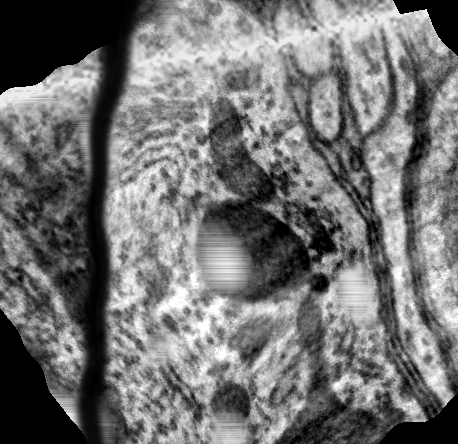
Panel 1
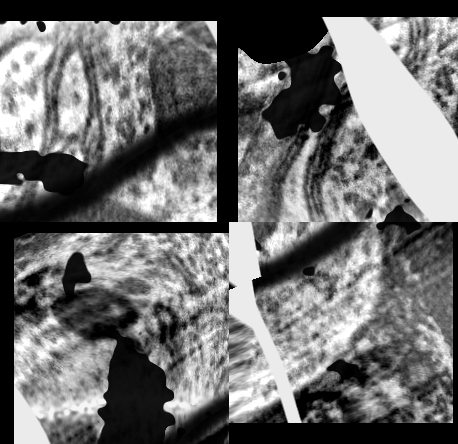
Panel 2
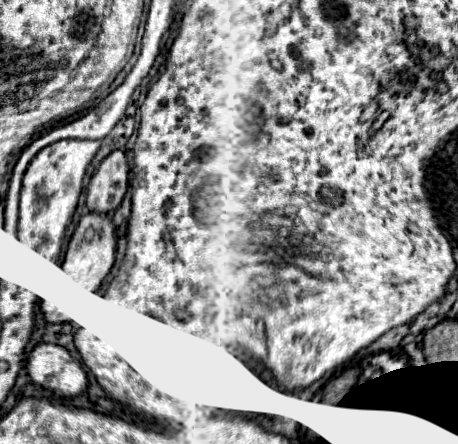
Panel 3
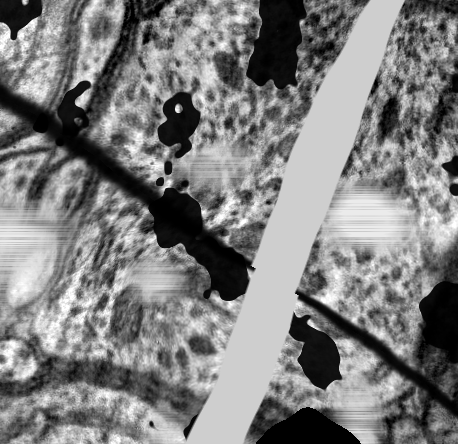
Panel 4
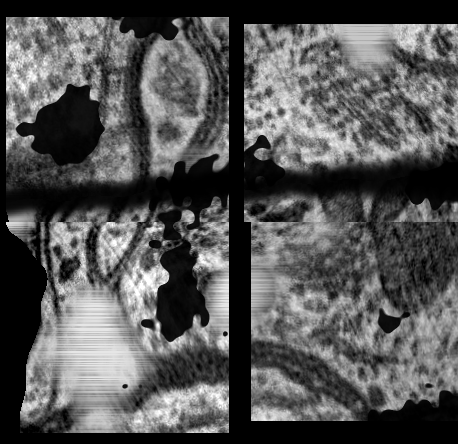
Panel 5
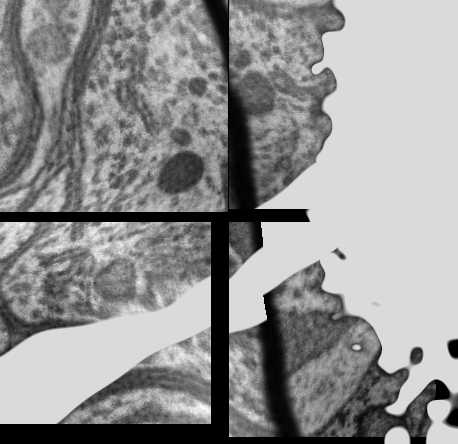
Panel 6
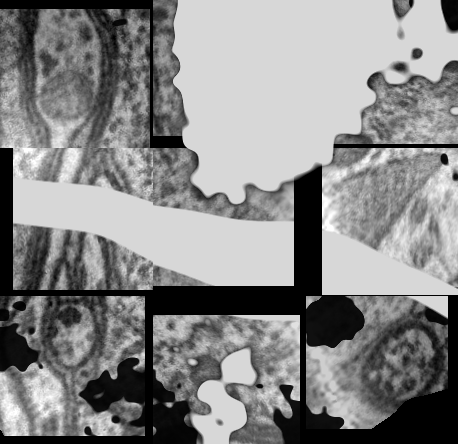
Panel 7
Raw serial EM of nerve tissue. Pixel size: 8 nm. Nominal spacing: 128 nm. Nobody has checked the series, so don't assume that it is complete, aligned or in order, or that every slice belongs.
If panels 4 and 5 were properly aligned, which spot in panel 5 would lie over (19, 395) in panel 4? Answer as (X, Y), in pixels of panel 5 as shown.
(128, 421)

